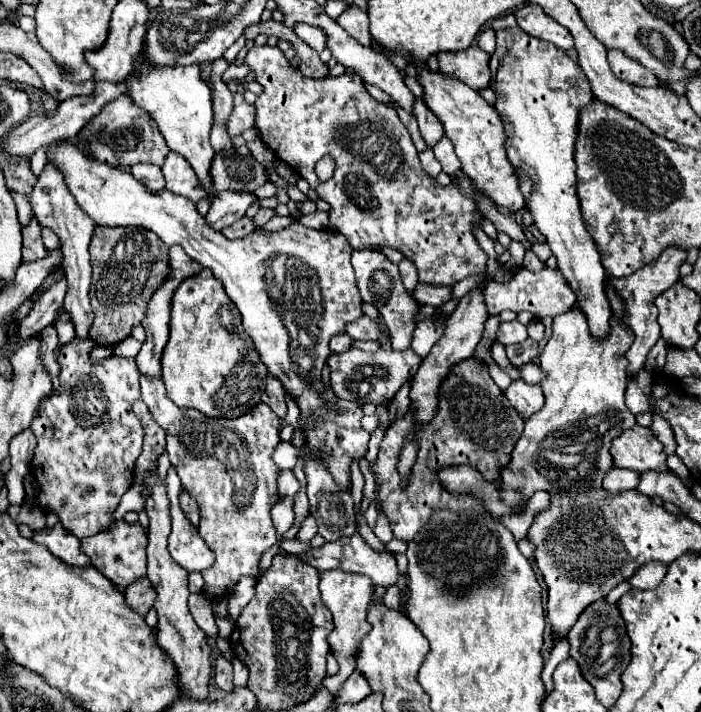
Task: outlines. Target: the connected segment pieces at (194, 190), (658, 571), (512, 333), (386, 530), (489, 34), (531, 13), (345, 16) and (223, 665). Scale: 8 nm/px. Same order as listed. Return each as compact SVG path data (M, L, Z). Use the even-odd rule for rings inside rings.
M169 153L163 165L163 175L167 181L167 189L171 193L189 197L191 201L199 201L207 197L207 193L201 189L197 175L191 171L191 165L177 153Z
M647 563L647 567L639 567L639 571L631 577L631 585L635 589L653 589L657 587L667 573L667 567L659 567L659 563Z
M517 319L509 323L501 323L497 331L497 341L501 345L511 345L511 343L521 343L527 339L527 327L521 325Z
M377 496L375 497L375 504L378 512L378 517L373 532L379 539L381 539L381 541L383 541L383 543L388 543L394 538L394 535L390 526L388 525L389 522L386 518L386 515L381 511L379 497Z
M493 29L483 31L481 37L479 37L479 41L477 41L477 45L479 45L483 51L487 51L487 53L491 55L491 53L495 51L495 31L493 31Z
M525 3L521 9L515 11L515 19L517 25L529 33L531 37L543 39L553 43L559 49L571 49L573 47L573 37L571 33L565 31L565 27L561 27L557 21L553 21L551 17L547 17L539 5L535 3Z
M351 5L347 11L343 11L337 19L337 23L361 45L369 47L371 45L371 33L369 33L369 17L365 11L361 11L359 7Z
M223 655L215 659L215 681L223 691L233 691L233 663Z

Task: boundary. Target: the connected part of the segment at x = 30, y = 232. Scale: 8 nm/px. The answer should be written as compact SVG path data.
M31 219L29 227L23 227L23 261L37 261L47 255L47 249L41 241L41 227Z

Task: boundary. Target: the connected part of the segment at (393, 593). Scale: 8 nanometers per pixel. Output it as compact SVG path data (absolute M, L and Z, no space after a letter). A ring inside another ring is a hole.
M391 585L391 587L387 589L383 601L387 603L387 607L391 607L391 609L399 609L399 605L401 605L401 589L399 589L397 585Z

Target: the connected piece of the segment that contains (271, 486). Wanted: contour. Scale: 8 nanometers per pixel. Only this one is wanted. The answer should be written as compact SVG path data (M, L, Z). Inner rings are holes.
M141 379L141 399L167 433L169 459L181 477L183 489L199 505L199 535L215 553L213 567L201 573L205 579L203 593L209 599L229 597L243 575L259 577L261 555L277 543L271 509L279 501L277 479L281 469L271 455L281 443L281 419L265 403L237 419L205 417L195 409L173 405L165 395L161 379ZM235 441L247 445L249 457L233 455Z

